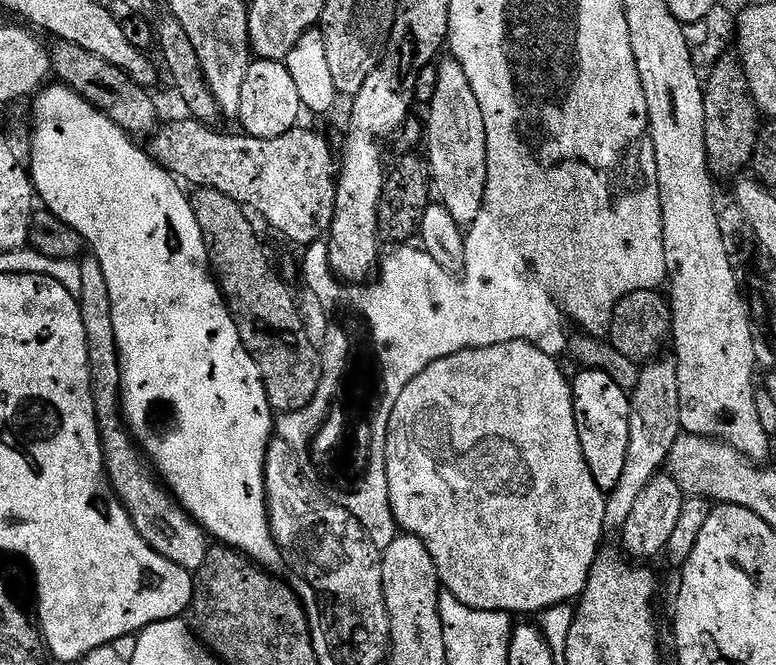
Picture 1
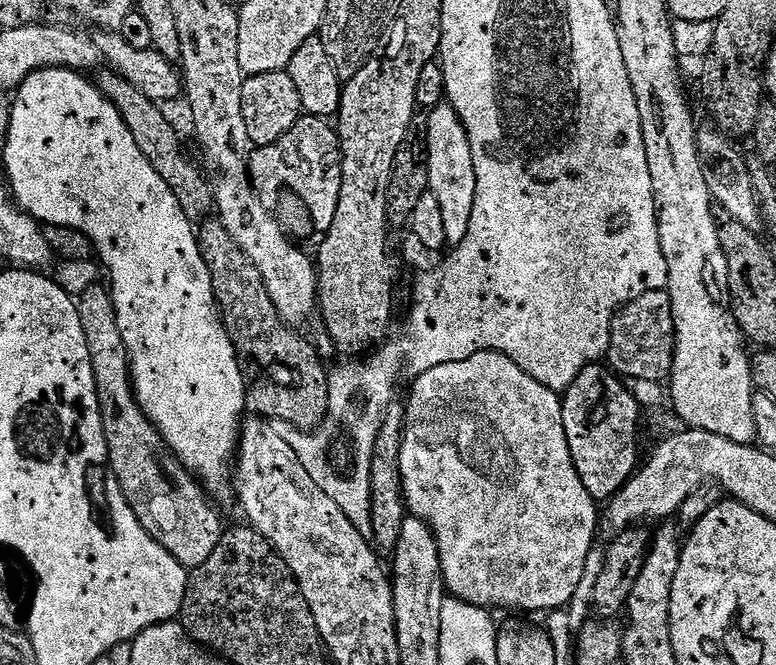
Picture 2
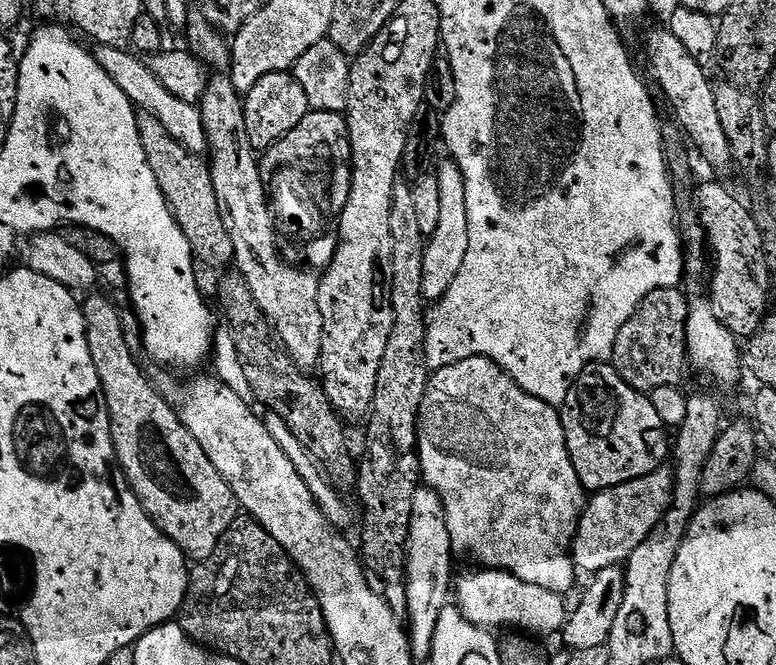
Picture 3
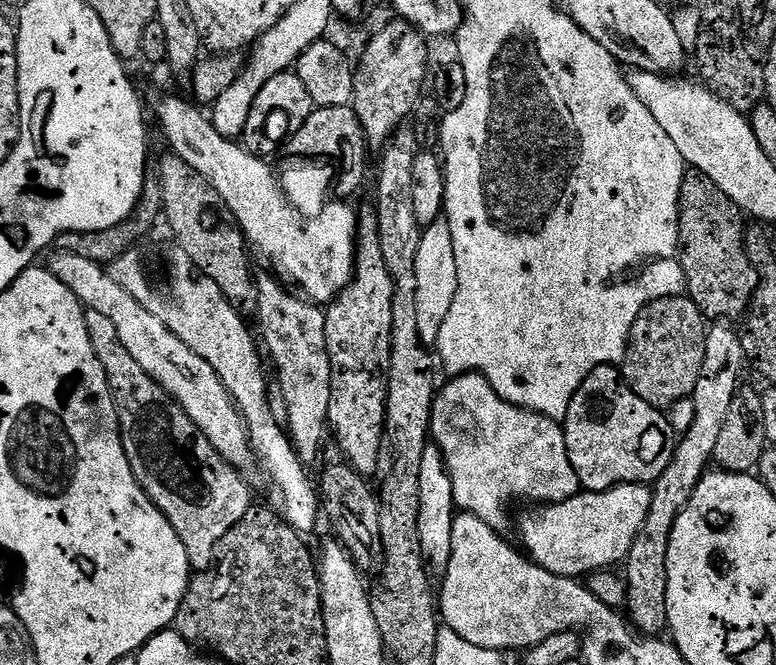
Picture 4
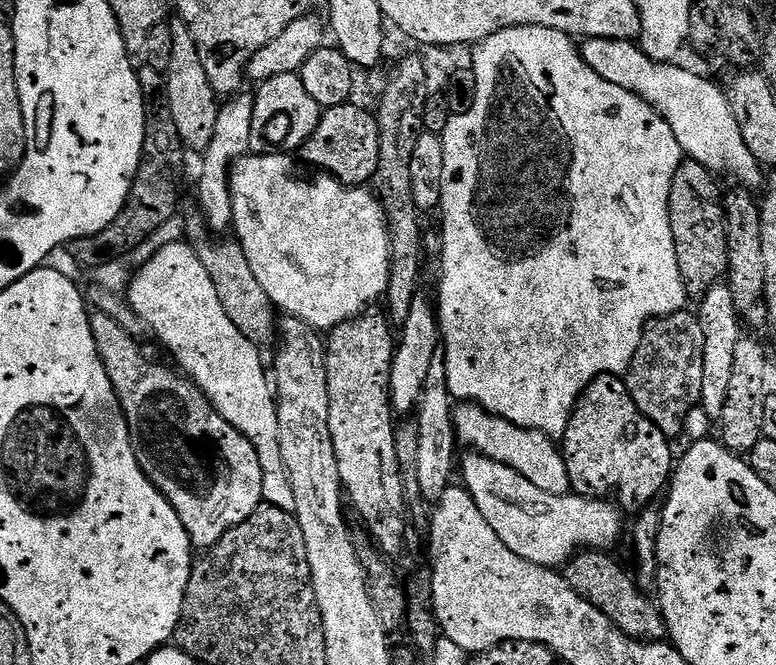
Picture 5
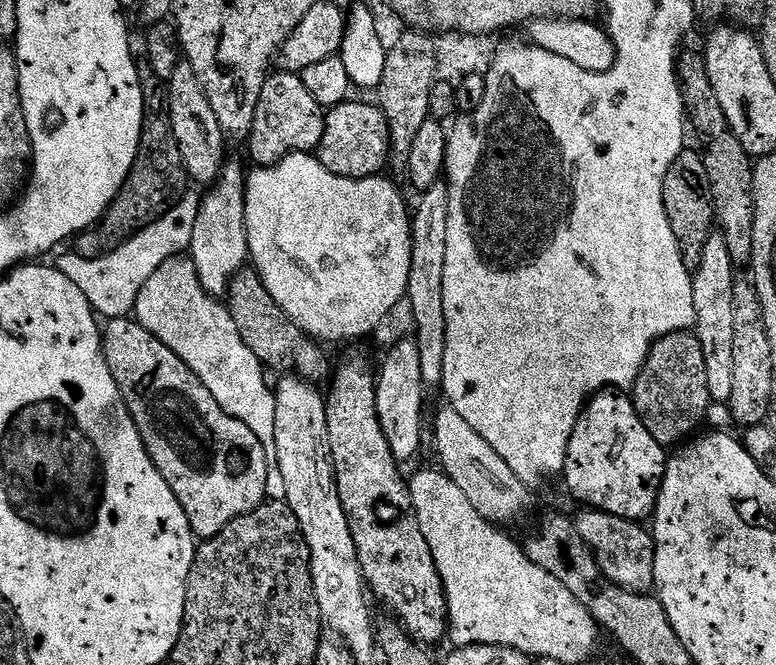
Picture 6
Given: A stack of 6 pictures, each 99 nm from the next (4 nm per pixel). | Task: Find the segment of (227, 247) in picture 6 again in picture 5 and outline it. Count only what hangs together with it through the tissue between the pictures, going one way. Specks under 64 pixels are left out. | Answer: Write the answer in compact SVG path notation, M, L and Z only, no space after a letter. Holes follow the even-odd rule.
M237 94L220 104L218 122L214 122L214 138L208 151L203 153L204 169L200 172L200 185L196 196L200 199L199 215L213 233L229 231L232 228L232 195L230 176L232 168L250 152L250 126L254 126L255 95Z

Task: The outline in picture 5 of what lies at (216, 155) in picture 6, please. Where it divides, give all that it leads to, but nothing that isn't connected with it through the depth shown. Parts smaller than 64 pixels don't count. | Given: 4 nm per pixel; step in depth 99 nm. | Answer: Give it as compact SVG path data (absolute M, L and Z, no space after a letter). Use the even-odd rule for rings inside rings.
M179 18L173 19L170 27L173 34L170 66L163 73L170 114L174 114L174 122L178 125L180 141L184 143L185 149L189 153L203 154L212 144L214 122L218 122L220 104L215 90L210 86L210 78L206 78L206 66L202 66L198 46L194 46L194 34L190 34L184 21Z

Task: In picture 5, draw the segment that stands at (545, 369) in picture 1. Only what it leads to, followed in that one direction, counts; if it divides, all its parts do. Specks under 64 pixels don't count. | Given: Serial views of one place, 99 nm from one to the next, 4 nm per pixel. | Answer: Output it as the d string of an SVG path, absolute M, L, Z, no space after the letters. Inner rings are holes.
M471 402L457 403L452 413L452 421L454 422L456 439L463 447L465 444L465 449L478 452L481 456L490 458L494 462L502 462L506 466L510 466L510 470L518 470L518 474L522 474L522 478L527 478L528 481L534 482L534 486L538 486L538 490L546 490L546 494L569 495L572 486L570 474L566 470L564 453L558 450L557 441L553 437L542 434L538 430L514 426L500 416L486 412L480 404Z

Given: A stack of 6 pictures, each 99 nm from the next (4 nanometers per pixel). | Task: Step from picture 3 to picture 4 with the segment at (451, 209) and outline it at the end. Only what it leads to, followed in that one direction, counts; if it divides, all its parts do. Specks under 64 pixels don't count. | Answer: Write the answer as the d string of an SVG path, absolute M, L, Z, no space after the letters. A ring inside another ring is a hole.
M438 219L421 231L414 279L418 282L418 338L422 338L424 344L434 346L438 342L442 322L446 322L446 314L450 314L454 294L458 294L458 258L454 258L454 234L450 234L447 219Z

